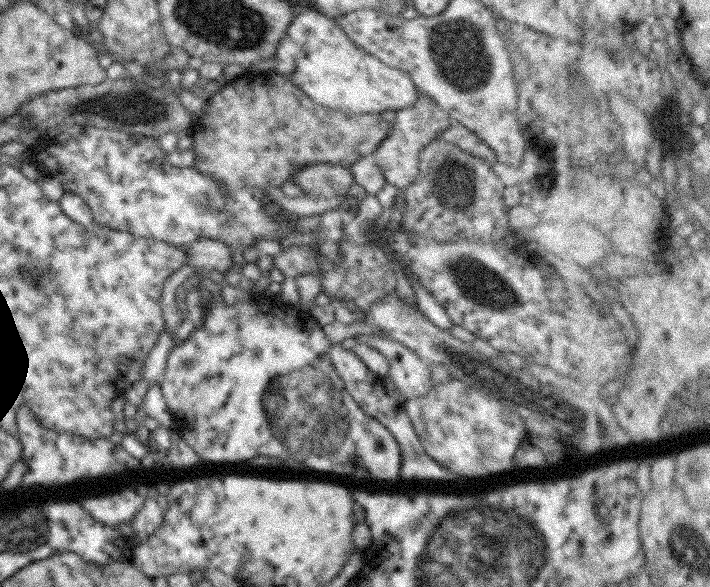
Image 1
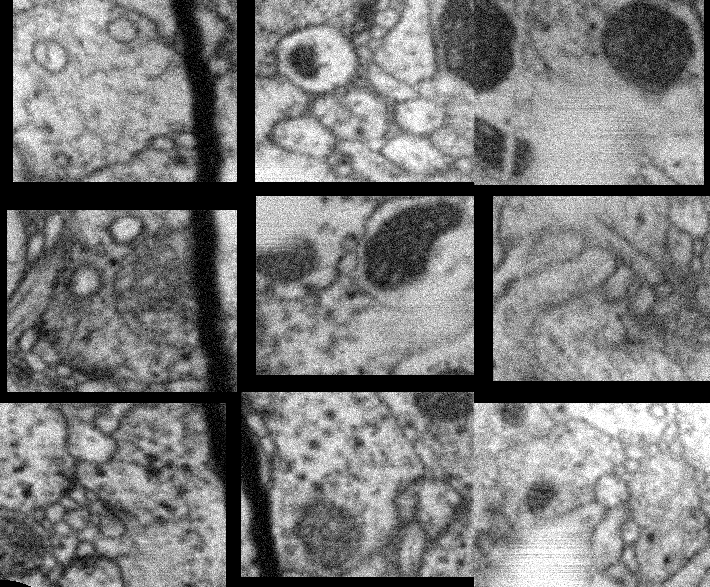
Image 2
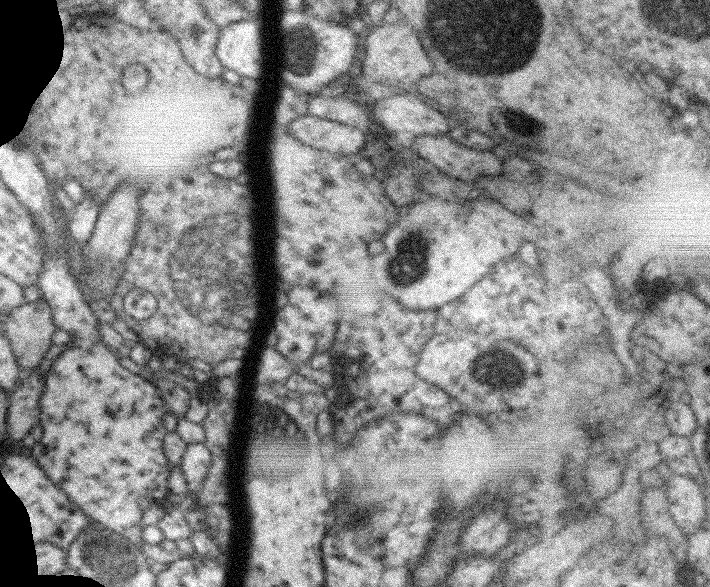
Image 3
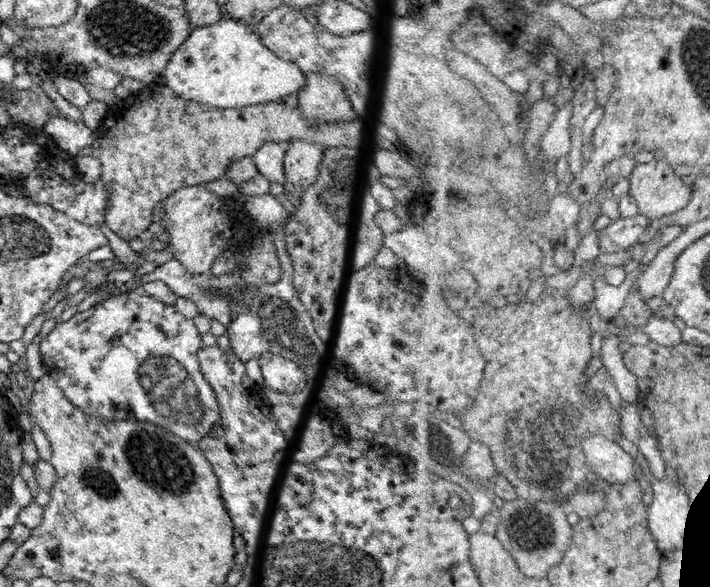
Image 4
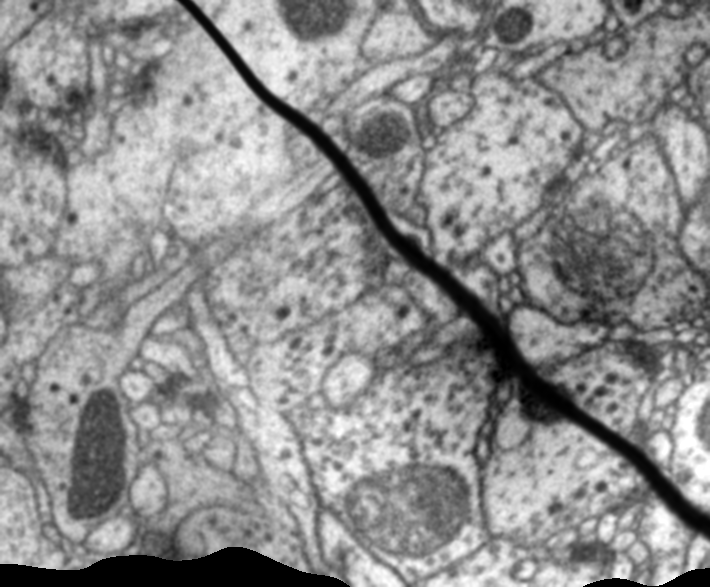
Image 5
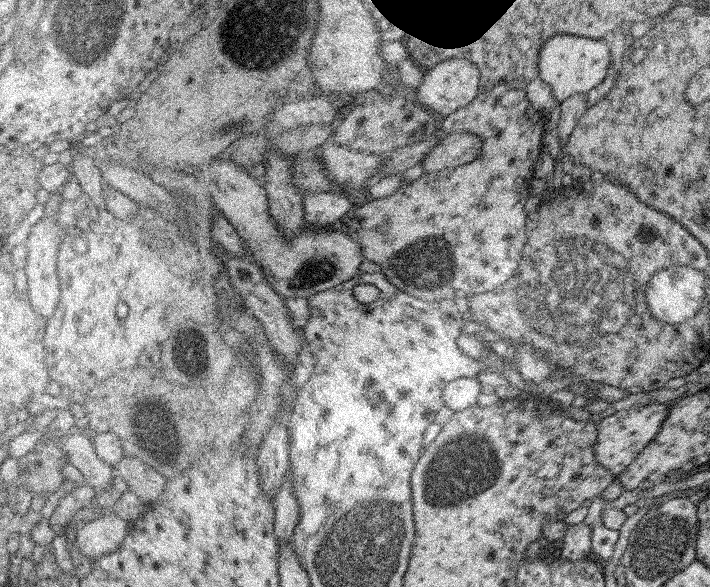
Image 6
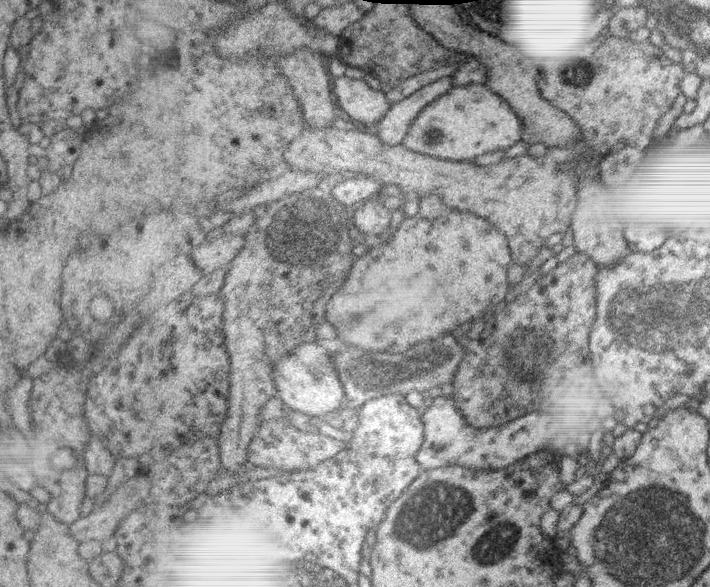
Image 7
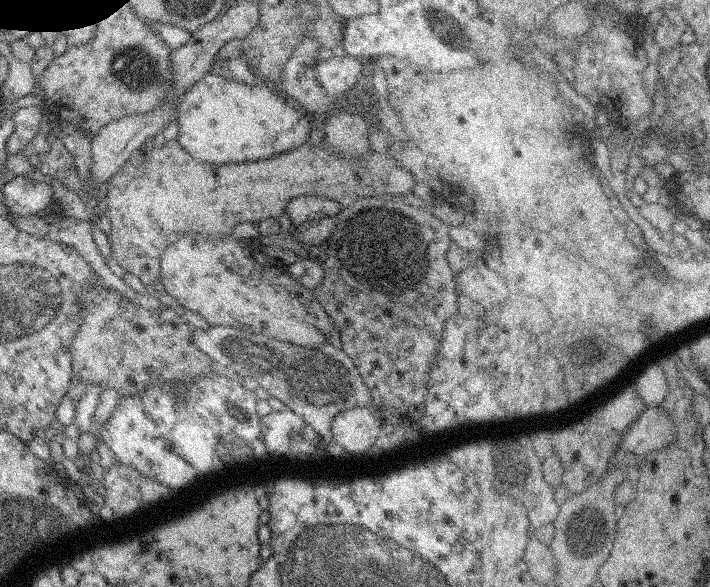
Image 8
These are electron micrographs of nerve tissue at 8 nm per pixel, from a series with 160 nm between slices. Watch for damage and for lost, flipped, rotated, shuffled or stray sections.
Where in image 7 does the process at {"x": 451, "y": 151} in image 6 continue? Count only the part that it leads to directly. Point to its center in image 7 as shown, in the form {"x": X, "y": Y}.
{"x": 372, "y": 218}

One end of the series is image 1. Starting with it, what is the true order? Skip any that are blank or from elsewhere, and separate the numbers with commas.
1, 4, 8, 7, 5, 3, 2, 6

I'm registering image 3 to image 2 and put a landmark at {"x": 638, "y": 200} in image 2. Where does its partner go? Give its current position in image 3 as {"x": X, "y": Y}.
{"x": 670, "y": 154}

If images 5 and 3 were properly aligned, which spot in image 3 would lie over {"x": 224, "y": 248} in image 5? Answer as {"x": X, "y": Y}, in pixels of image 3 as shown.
{"x": 596, "y": 273}

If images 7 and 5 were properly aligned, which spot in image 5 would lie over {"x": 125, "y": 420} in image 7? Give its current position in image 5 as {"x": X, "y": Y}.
{"x": 232, "y": 319}

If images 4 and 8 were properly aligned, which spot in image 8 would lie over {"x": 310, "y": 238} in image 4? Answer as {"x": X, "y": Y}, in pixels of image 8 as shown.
{"x": 346, "y": 297}

